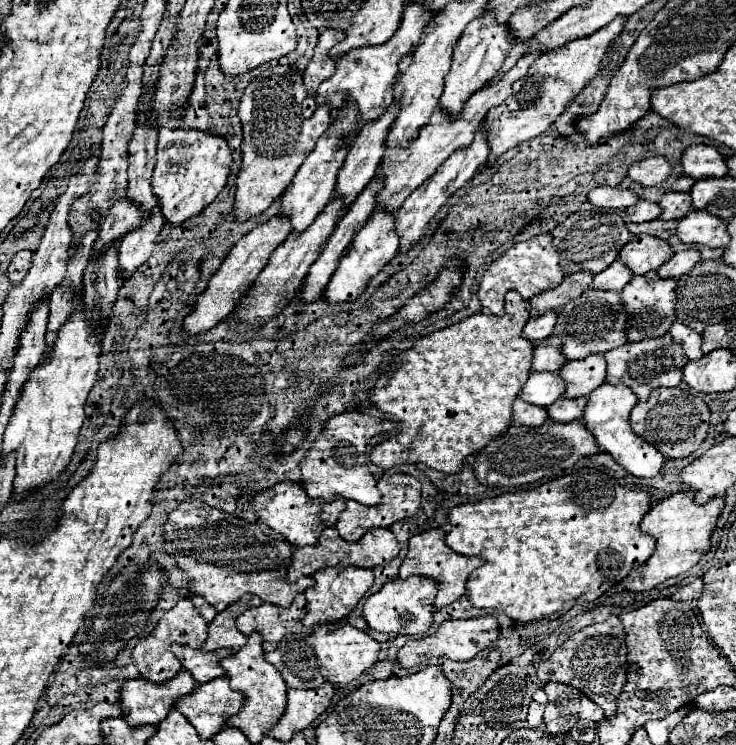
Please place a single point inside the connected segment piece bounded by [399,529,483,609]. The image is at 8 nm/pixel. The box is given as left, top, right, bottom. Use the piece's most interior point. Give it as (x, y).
(428, 555)

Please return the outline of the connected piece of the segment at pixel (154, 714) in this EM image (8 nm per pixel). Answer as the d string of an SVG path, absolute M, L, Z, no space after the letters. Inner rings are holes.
M181 671L161 685L147 679L125 681L121 689L121 707L127 709L125 721L131 727L159 725L159 721L163 721L163 717L173 709L175 701L193 693L195 687L197 683L187 671Z

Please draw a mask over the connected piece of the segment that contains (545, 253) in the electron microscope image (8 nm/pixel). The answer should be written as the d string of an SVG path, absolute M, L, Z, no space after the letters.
M547 233L547 235L537 235L525 243L513 245L505 255L501 255L497 261L493 261L481 279L481 287L479 287L477 295L479 295L479 301L481 301L485 313L503 315L507 291L515 289L521 293L521 297L525 301L529 301L537 293L555 289L563 279L565 279L565 273L559 265L559 251L553 247L553 237Z

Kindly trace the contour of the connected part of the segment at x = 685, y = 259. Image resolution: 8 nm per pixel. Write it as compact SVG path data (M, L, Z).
M687 249L687 251L681 251L681 253L675 253L657 273L659 277L673 277L673 279L679 279L681 275L689 273L695 263L701 259L701 253L697 249Z

